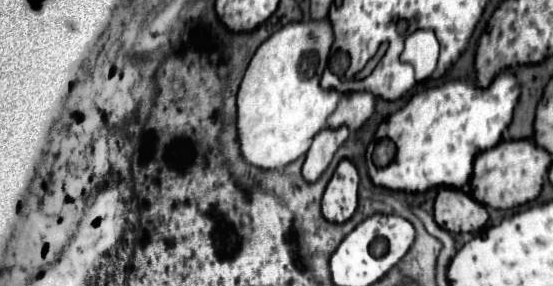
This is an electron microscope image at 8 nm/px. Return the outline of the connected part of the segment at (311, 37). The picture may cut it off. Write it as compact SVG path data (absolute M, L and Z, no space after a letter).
M323 19L287 23L257 47L237 91L237 141L247 163L261 169L285 167L303 157L309 151L313 137L327 127L327 117L335 111L341 97L335 89L325 91L319 85L321 73L327 67L331 45L333 29L329 25L329 19Z

